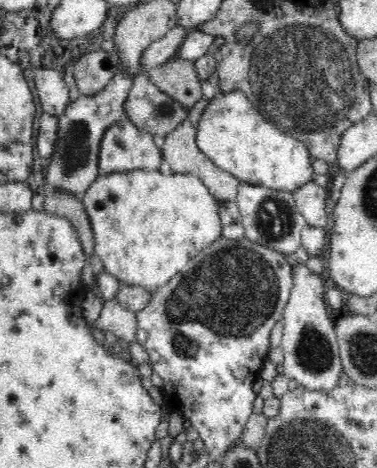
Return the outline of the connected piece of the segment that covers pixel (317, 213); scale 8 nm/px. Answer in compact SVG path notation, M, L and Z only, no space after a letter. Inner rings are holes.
M309 181L292 193L296 208L306 218L306 224L328 229L331 223L329 189Z

